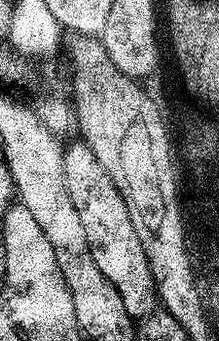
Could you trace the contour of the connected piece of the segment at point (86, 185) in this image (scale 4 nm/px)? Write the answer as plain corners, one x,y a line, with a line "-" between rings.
83,140
75,141
64,146
62,165
66,168
66,189
78,208
78,216
82,216
82,228
86,228
86,240
90,244
94,264
98,264
106,280
118,288
118,296
122,296
122,304
129,316
133,320
147,318
158,306
156,285
146,252
142,252
142,243
138,241
138,232
134,232
134,224
130,224
126,200
122,200
122,192
114,188
110,172
98,164
98,156
90,152

